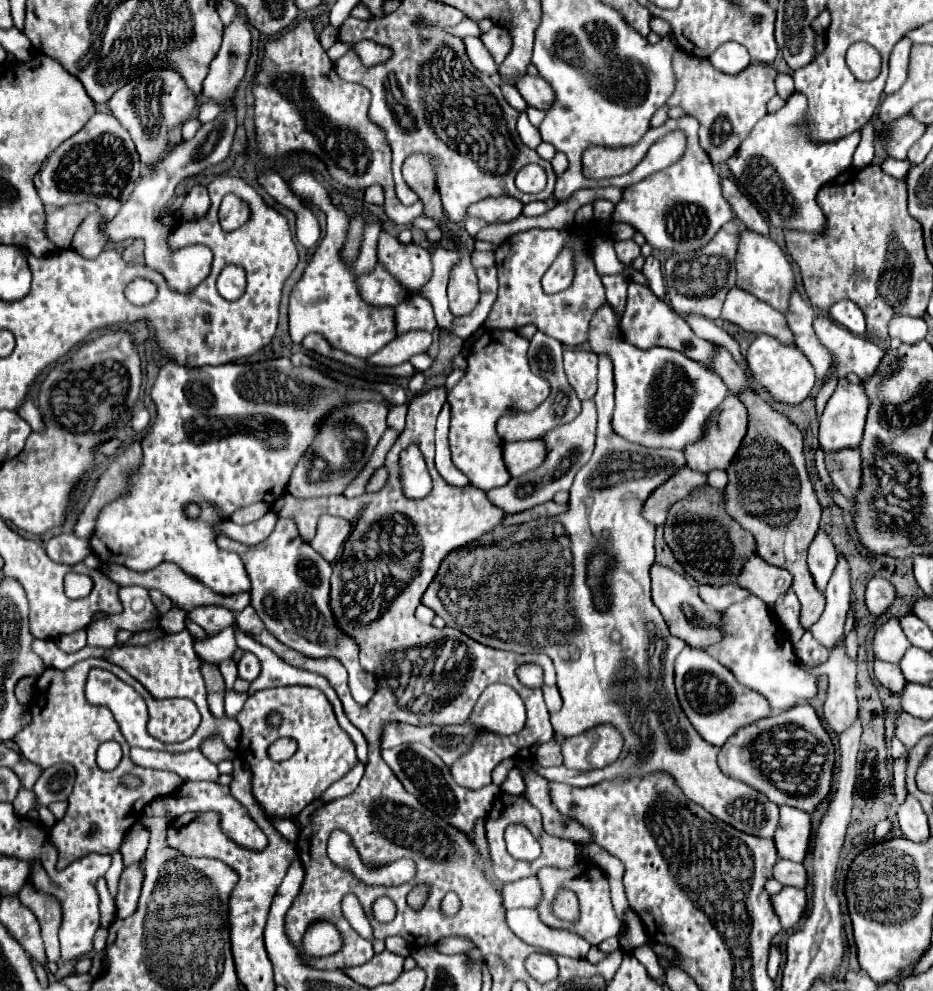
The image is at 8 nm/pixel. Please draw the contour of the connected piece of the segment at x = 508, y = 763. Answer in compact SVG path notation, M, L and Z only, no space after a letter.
M504 760L504 762L500 762L500 764L494 768L494 772L492 772L492 784L500 786L500 784L504 782L506 774L508 774L512 768L514 768L514 760Z

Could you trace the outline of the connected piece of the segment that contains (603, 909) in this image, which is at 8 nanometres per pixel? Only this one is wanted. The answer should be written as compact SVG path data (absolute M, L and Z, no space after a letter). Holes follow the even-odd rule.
M578 862L578 866L576 866L576 868L570 868L570 870L544 868L544 870L540 870L536 876L538 876L540 888L542 888L542 900L540 900L540 906L536 906L536 910L538 910L538 914L540 914L540 920L542 920L546 926L556 928L556 930L574 932L574 934L582 936L582 938L584 938L588 944L592 944L592 946L596 946L596 944L600 944L602 940L606 940L606 938L618 934L618 918L616 918L614 908L612 908L612 902L610 902L610 884L608 884L606 874L604 874L598 866L586 864L586 862ZM560 886L568 886L568 888L574 890L576 896L578 896L580 910L582 910L582 916L580 916L578 924L560 922L558 918L552 916L550 904L552 904L552 898L554 898L554 894L556 894L556 888L560 888Z

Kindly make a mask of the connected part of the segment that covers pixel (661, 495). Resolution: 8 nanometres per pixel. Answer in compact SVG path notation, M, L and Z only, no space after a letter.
M682 466L676 474L668 478L668 482L660 484L644 502L642 516L652 524L662 524L666 518L668 508L672 502L688 496L696 486L702 486L702 474L698 470L690 470L688 466Z

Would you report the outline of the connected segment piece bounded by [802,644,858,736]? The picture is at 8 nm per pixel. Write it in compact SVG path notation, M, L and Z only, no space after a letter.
M838 644L830 652L828 662L816 668L802 666L806 672L820 676L828 674L829 688L823 705L828 730L834 736L844 734L856 722L856 662L846 658L844 644Z

